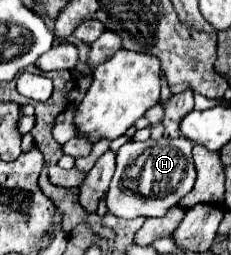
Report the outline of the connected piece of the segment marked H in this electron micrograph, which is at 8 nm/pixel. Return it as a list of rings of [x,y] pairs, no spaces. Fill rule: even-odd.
[[[184,137],[128,141],[126,145],[122,145],[116,155],[116,173],[106,195],[110,213],[122,219],[162,217],[194,187],[196,169],[192,163],[192,145],[194,143]]]

